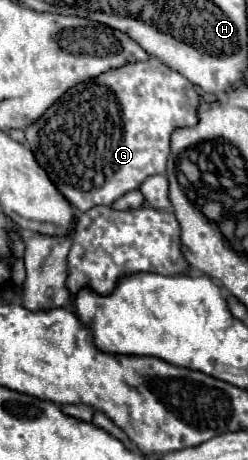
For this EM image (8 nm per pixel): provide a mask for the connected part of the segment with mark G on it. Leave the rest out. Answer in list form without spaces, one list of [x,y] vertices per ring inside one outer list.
[[[149,57],[147,61],[127,63],[77,83],[57,99],[39,121],[25,129],[25,137],[37,163],[47,171],[67,201],[79,211],[87,211],[95,205],[111,205],[127,191],[137,189],[149,175],[165,173],[169,137],[177,127],[197,123],[197,107],[199,95],[193,89],[193,83],[179,71],[163,65],[159,59]]]

